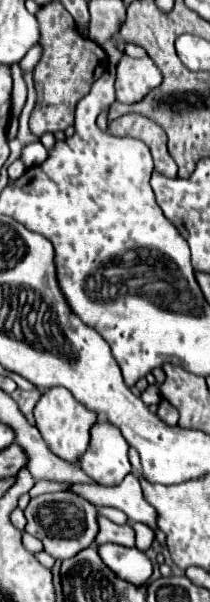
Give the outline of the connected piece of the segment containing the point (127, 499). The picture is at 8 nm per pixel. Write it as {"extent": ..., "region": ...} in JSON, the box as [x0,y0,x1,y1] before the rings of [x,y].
{"extent":[70,473,166,544],"region":[[[128,473],[124,481],[116,487],[102,487],[98,483],[84,483],[84,485],[74,485],[70,491],[78,493],[84,499],[94,501],[94,505],[108,505],[122,509],[130,521],[140,521],[152,527],[156,540],[161,544],[166,544],[166,536],[154,525],[154,509],[142,499],[142,487],[140,481],[134,473]]]}

